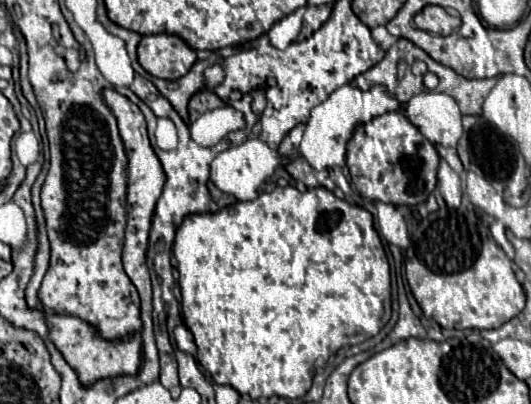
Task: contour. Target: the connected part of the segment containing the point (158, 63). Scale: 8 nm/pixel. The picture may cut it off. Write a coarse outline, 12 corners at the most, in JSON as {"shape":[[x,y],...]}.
{"shape":[[171,34],[143,36],[137,54],[151,76],[185,76],[197,52]]}

